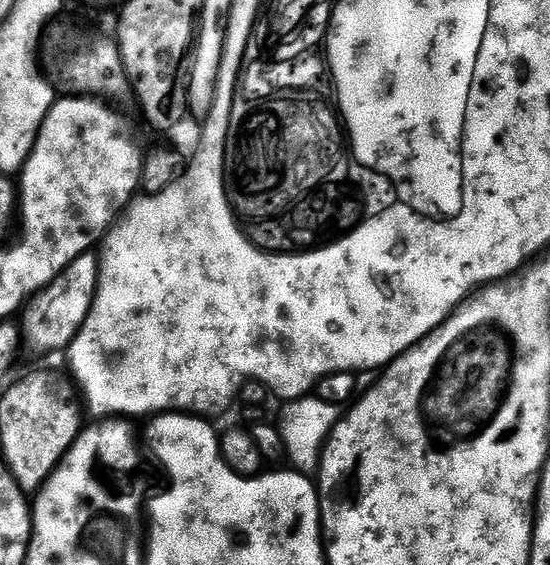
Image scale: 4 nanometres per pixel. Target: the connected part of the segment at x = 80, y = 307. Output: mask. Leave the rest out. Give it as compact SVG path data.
M97 253L82 254L57 280L29 299L24 315L26 314L28 330L33 340L38 342L42 349L65 351L73 342L78 331L82 329L90 311L90 303L98 291L99 267L100 258Z

